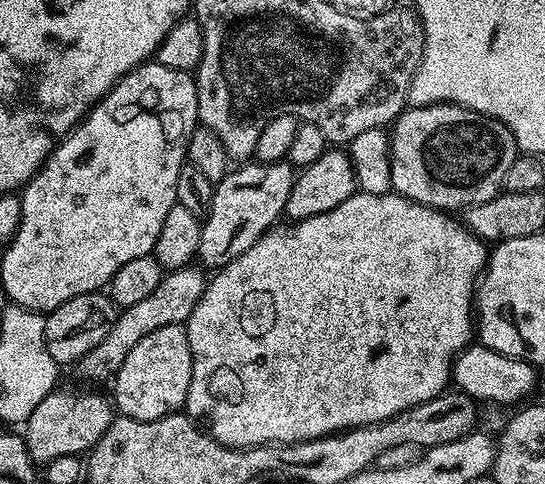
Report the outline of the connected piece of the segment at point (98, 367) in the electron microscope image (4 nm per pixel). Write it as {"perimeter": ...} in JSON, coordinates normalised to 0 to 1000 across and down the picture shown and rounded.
{"perimeter":[[[347,550],[295,568],[290,591],[283,591],[275,616],[261,616],[261,624],[246,624],[246,632],[226,638],[215,651],[202,690],[194,690],[194,698],[187,698],[187,707],[180,707],[172,723],[165,723],[145,744],[143,762],[147,760],[149,773],[161,785],[204,787],[224,756],[224,748],[231,748],[231,731],[239,731],[239,723],[246,723],[246,715],[253,715],[253,707],[261,707],[268,690],[297,674],[338,669],[349,657],[356,632],[363,632],[374,605],[378,570],[372,566],[376,568],[365,552]]]}

